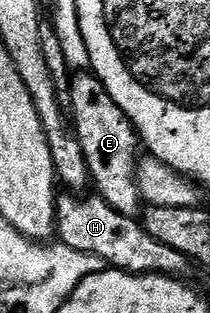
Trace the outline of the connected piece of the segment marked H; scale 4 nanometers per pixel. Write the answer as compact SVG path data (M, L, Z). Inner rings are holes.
M74 194L65 195L61 195L55 203L55 221L59 241L67 248L103 257L107 265L138 275L165 274L177 277L179 274L186 274L182 272L192 267L189 256L180 254L180 250L172 250L172 246L164 246L164 242L156 242L156 238L145 232L135 217L113 210L98 195L92 194L86 200Z

